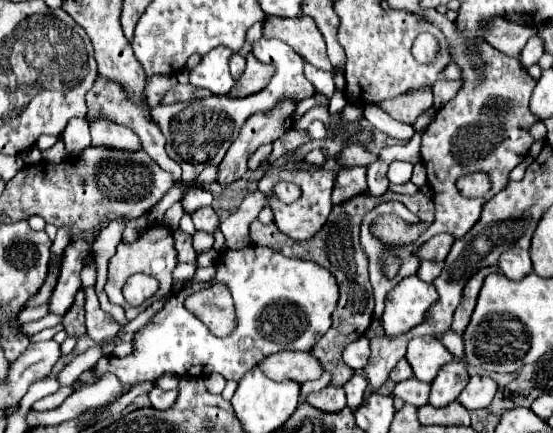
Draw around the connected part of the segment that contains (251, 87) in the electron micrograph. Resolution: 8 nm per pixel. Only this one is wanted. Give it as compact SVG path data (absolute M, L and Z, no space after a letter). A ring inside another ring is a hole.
M252 53L246 57L246 61L248 61L246 71L236 81L236 85L232 87L228 97L248 97L248 95L262 91L268 85L270 77L272 77L272 67L256 63L256 59L252 59Z

